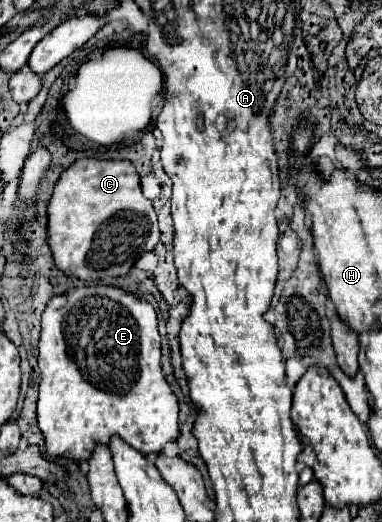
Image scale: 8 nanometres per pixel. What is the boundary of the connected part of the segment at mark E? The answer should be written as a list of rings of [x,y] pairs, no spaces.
[[[87,285],[87,287],[71,287],[65,295],[57,295],[53,297],[45,311],[43,311],[43,319],[41,319],[41,339],[39,339],[39,357],[37,357],[37,365],[39,365],[39,373],[41,373],[41,381],[39,381],[39,401],[37,401],[37,421],[39,421],[39,429],[45,435],[45,451],[49,455],[65,455],[71,459],[87,459],[93,451],[95,443],[109,443],[111,435],[119,435],[125,443],[129,443],[131,447],[135,447],[137,451],[149,455],[149,453],[159,453],[167,441],[177,437],[179,425],[177,425],[177,415],[179,415],[179,405],[177,405],[177,397],[173,395],[173,391],[169,389],[163,373],[161,373],[161,337],[157,331],[157,315],[155,309],[149,301],[143,301],[139,297],[135,297],[129,291],[123,291],[119,287],[111,287],[111,285]]]

